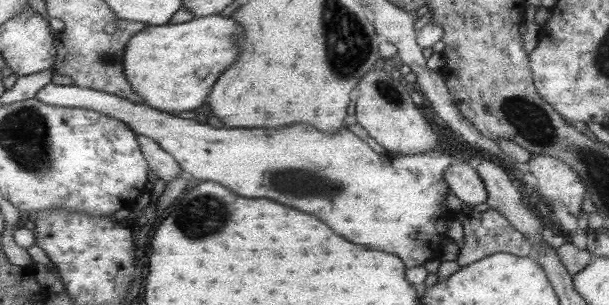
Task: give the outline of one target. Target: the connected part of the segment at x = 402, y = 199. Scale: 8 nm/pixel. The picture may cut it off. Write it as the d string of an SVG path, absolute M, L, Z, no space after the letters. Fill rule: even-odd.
M50 83L35 96L40 102L50 106L82 108L100 111L112 118L129 123L136 132L153 138L166 151L175 156L188 176L200 180L220 182L226 188L242 194L246 198L270 198L284 206L294 206L296 210L306 210L322 218L326 226L334 226L334 232L342 238L350 238L354 244L370 246L370 250L386 250L396 254L406 267L417 267L426 260L438 258L440 244L446 235L448 220L462 220L464 211L452 213L443 206L449 187L444 181L444 170L450 164L450 157L444 152L428 151L415 155L377 154L360 138L341 127L334 134L322 134L310 124L286 126L278 130L270 128L214 128L206 122L186 120L173 113L150 108L145 103L135 103L130 99L108 94L100 90L73 85Z

